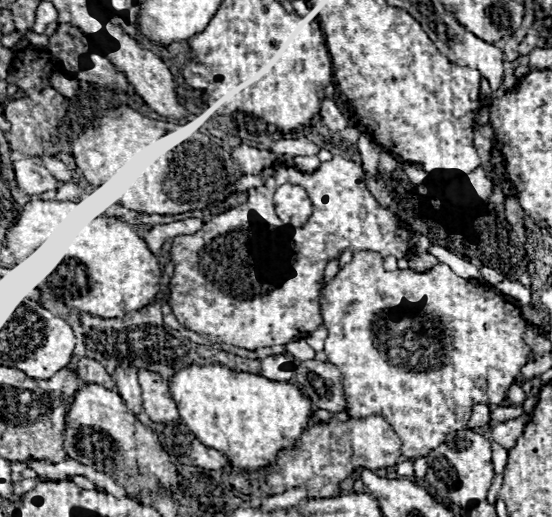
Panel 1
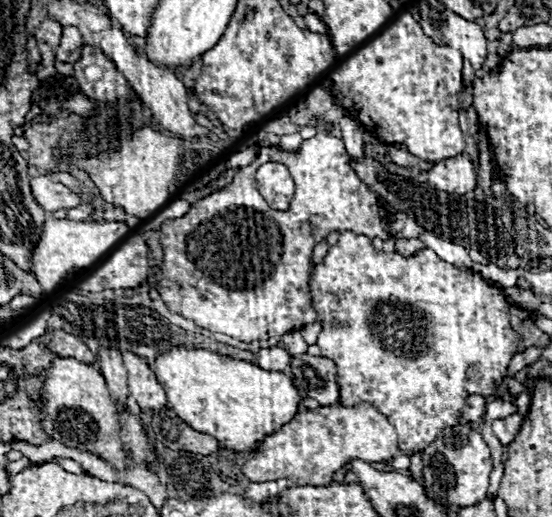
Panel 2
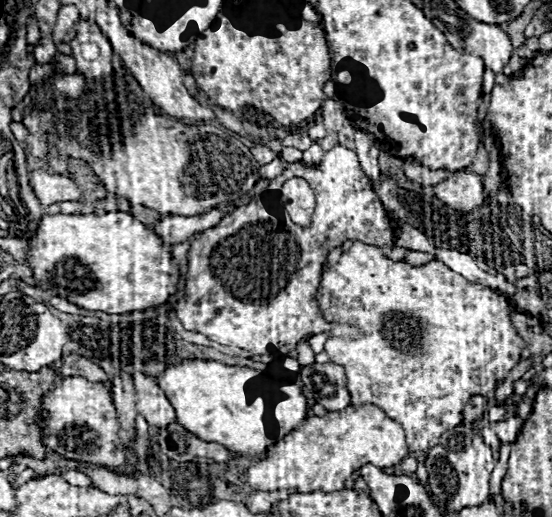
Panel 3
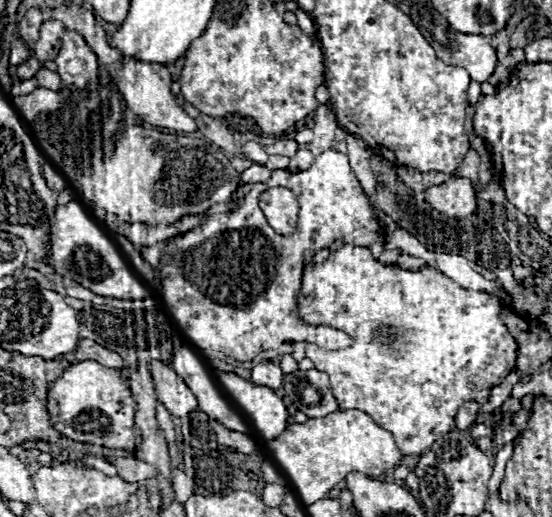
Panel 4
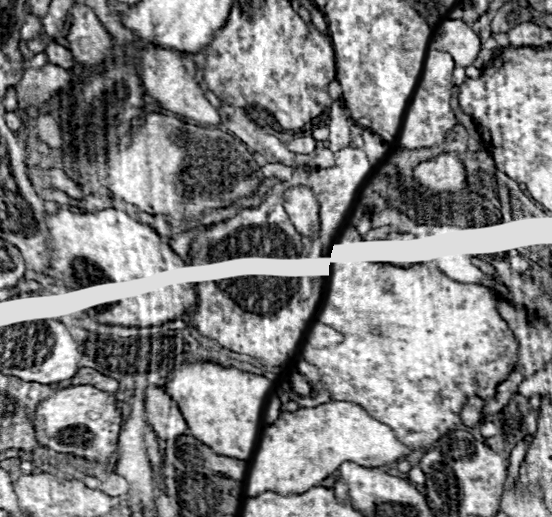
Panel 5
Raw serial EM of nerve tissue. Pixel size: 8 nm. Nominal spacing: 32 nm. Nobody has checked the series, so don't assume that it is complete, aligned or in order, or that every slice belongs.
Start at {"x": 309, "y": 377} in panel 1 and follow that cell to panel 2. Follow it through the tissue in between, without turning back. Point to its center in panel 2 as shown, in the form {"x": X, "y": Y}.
{"x": 316, "y": 374}

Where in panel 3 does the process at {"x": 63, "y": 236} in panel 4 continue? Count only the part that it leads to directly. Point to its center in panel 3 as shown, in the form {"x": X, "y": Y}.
{"x": 128, "y": 273}

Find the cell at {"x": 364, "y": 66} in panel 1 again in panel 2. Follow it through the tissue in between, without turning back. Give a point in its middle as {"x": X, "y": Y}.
{"x": 387, "y": 73}

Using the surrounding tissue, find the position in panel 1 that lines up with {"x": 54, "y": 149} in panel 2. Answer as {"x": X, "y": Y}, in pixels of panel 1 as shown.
{"x": 37, "y": 129}

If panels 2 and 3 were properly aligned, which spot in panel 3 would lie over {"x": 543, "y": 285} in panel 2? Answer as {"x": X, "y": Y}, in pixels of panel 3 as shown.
{"x": 548, "y": 293}

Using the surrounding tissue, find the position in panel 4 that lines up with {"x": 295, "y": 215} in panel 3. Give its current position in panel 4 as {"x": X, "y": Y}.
{"x": 274, "y": 221}

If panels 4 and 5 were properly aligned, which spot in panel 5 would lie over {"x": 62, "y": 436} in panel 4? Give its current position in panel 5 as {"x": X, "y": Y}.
{"x": 44, "y": 447}

